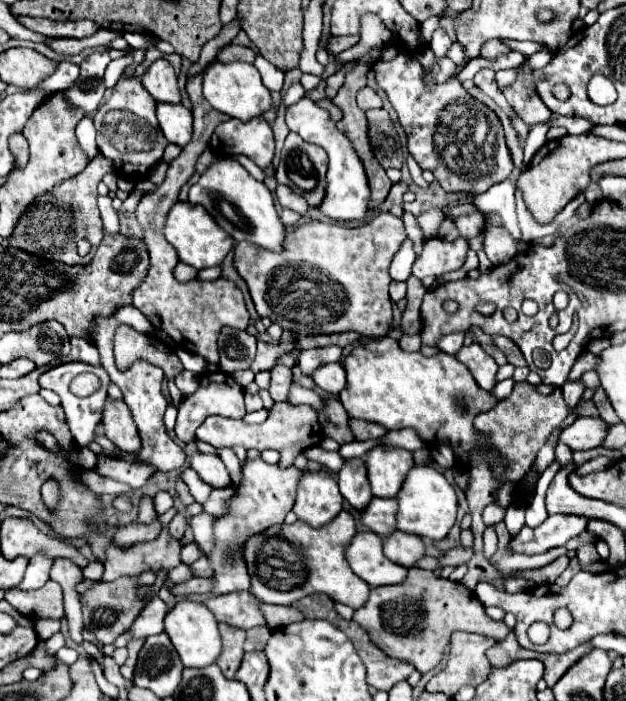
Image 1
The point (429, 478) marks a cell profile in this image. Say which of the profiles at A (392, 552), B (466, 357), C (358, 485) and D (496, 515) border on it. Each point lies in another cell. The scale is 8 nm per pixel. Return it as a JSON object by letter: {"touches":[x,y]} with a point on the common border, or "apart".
{"A":{"touches":[410,533]},"B":"apart","C":"apart","D":"apart"}

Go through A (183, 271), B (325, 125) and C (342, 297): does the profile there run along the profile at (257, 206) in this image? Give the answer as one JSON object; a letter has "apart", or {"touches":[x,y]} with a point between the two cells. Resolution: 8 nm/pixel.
{"A":"apart","B":"apart","C":{"touches":[265,248]}}

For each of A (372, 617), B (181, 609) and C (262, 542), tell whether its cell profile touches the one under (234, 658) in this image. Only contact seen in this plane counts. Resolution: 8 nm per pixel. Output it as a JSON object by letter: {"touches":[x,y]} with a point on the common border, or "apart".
{"A":"apart","B":{"touches":[221,642]},"C":"apart"}

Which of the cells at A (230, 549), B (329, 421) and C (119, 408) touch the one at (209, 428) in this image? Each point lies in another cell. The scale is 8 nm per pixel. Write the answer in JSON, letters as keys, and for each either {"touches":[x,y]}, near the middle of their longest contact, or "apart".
{"A":{"touches":[283,467]},"B":{"touches":[320,425]},"C":"apart"}

